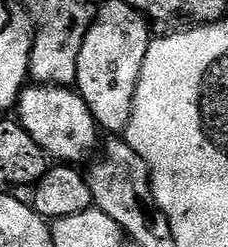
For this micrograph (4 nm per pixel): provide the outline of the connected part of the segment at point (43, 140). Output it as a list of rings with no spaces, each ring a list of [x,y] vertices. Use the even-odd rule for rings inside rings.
[[[37,83],[25,87],[24,93],[20,95],[18,119],[30,134],[30,138],[34,138],[34,142],[42,146],[44,155],[53,161],[76,166],[81,163],[79,160],[86,159],[95,148],[97,151],[96,119],[94,114],[90,114],[90,106],[86,106],[75,87],[55,88],[52,84]]]

